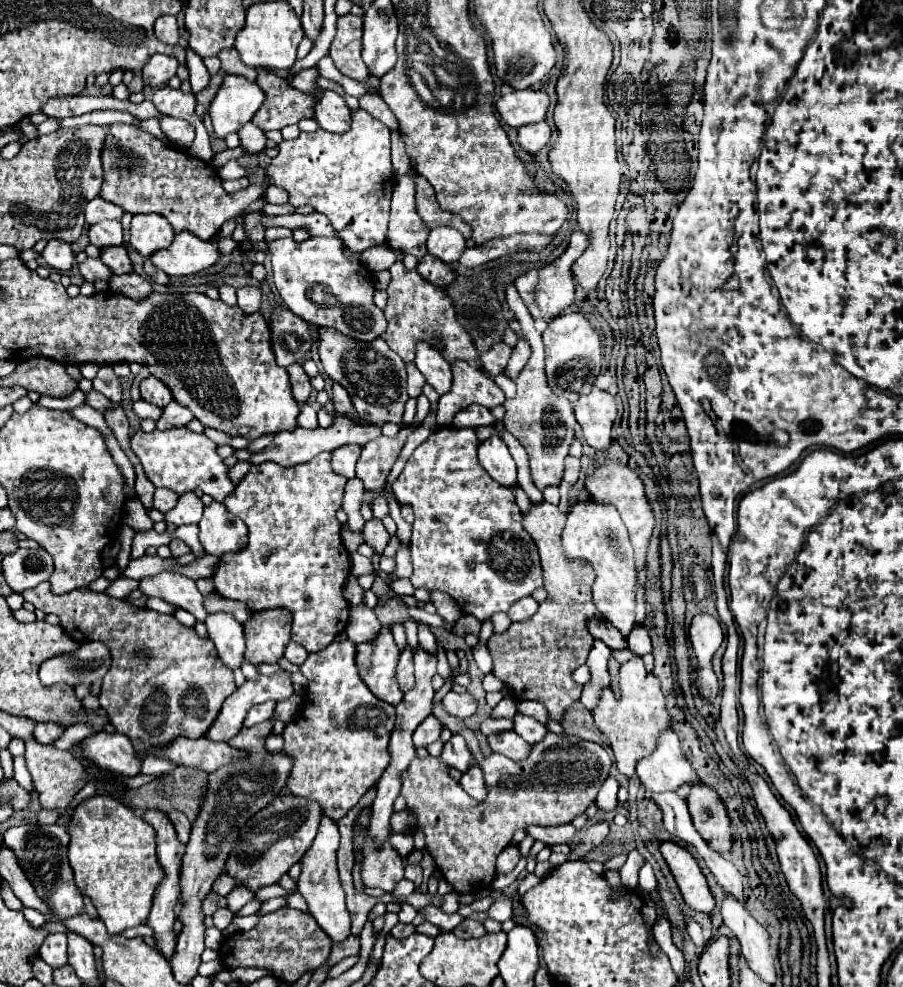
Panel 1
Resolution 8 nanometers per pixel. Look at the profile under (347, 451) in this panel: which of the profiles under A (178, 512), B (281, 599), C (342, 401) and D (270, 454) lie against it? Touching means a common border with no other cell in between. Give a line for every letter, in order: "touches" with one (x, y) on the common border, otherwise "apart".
A: apart
B: touches (334, 470)
C: apart
D: touches (346, 444)

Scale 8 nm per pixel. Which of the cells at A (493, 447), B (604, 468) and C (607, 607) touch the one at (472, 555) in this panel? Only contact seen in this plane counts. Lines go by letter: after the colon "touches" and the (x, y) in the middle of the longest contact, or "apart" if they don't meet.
A: touches (487, 471)
B: apart
C: apart

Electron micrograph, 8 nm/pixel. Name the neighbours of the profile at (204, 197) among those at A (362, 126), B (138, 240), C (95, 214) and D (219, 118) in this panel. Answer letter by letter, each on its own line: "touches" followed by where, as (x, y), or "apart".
A: touches (270, 177)
B: touches (159, 214)
C: touches (112, 203)
D: apart

